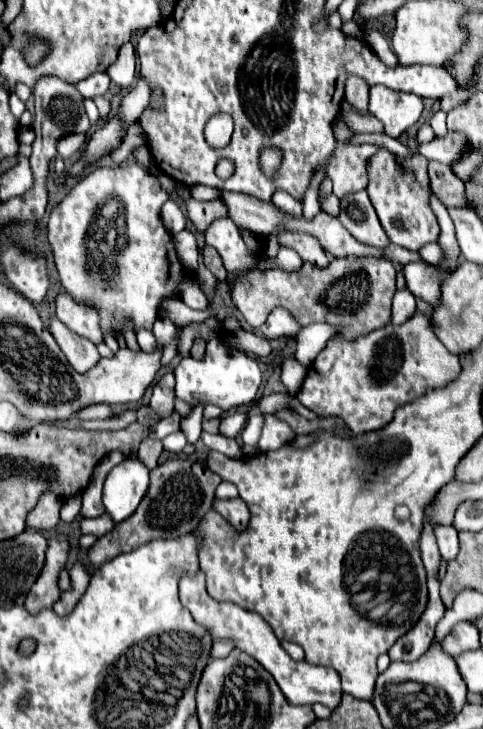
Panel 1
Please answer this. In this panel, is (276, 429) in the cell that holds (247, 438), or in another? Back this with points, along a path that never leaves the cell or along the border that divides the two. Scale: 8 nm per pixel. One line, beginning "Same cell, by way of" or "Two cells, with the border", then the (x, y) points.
Two cells, with the border (258, 448), (259, 439), (263, 428), (262, 416)

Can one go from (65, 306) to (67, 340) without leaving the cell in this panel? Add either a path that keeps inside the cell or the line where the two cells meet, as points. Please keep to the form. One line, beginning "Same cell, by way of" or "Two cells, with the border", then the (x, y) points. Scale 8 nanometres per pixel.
Two cells, with the border (55, 317), (58, 317), (58, 320), (65, 324), (72, 332), (75, 332), (78, 336), (83, 336), (97, 346)

